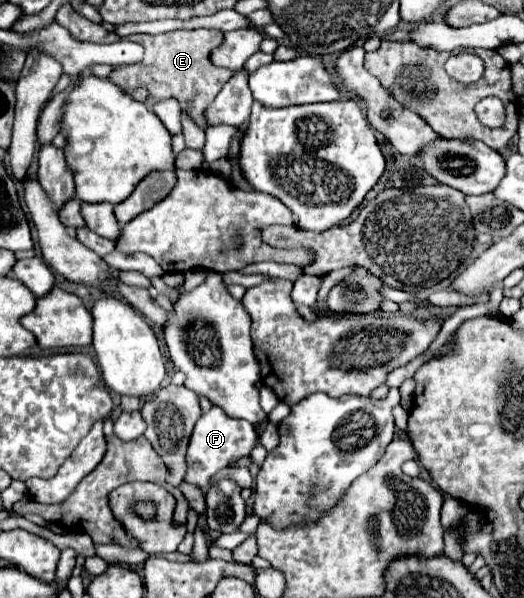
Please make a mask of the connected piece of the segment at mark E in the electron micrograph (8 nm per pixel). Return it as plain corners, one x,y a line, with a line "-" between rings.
175,30
167,34
135,34
129,40
141,44
145,48
145,58
139,64
115,68
111,74
111,82
121,88
137,88
139,84
147,86
151,92
151,100
147,100
147,108
165,98
177,98
181,108
191,114
191,118
203,126
203,108
215,100
223,84
233,76
233,70
213,66
209,56
223,42
223,32
219,30

